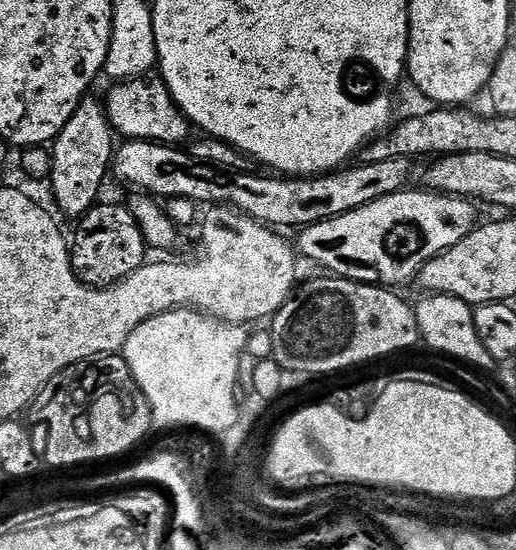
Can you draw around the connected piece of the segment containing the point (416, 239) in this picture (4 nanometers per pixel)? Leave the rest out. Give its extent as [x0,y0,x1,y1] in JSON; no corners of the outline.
[298,190,478,286]

